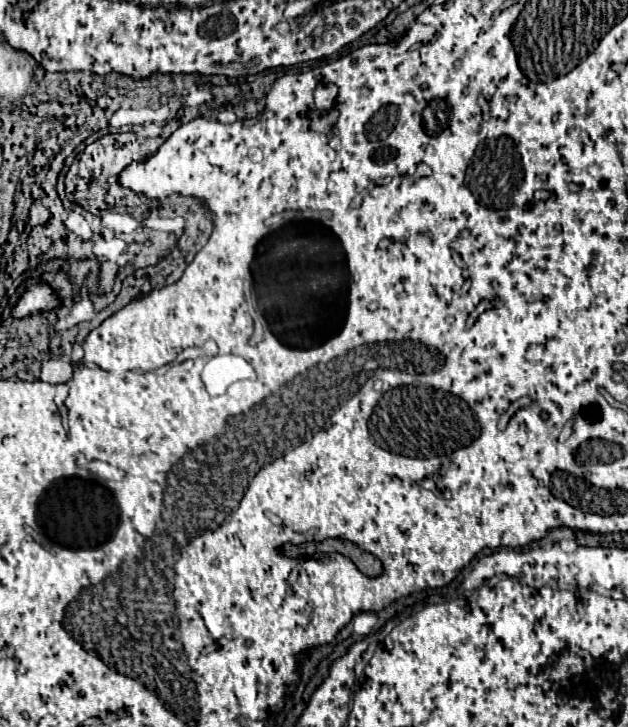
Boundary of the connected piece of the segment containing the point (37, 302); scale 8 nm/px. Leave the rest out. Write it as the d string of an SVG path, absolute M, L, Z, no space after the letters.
M35 283L27 287L27 291L13 305L11 317L23 319L27 315L35 315L41 311L53 311L57 307L61 307L61 299L55 295L55 291L45 283Z

